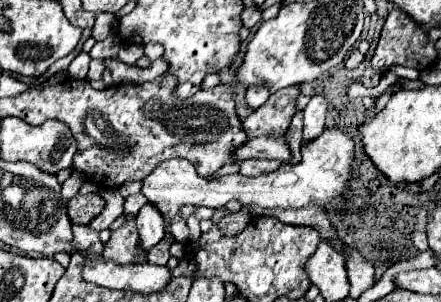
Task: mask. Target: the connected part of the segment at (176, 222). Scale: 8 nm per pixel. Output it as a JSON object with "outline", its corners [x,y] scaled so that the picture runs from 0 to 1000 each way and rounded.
{"outline":[[[739,421],[726,454],[698,467],[685,487],[685,526],[676,546],[639,546],[617,573],[603,579],[580,579],[580,586],[553,586],[553,579],[512,579],[503,593],[458,593],[444,579],[444,560],[435,553],[435,540],[426,540],[422,526],[381,526],[372,540],[363,540],[363,553],[354,553],[327,599],[322,599],[322,639],[336,652],[340,672],[349,672],[367,712],[376,712],[376,732],[390,732],[385,765],[395,778],[395,791],[408,791],[408,805],[426,798],[426,752],[417,738],[417,725],[408,719],[408,685],[413,679],[454,679],[454,685],[503,685],[512,679],[522,659],[540,659],[553,685],[562,679],[585,679],[585,685],[694,685],[694,679],[712,679],[712,685],[735,685],[739,672],[748,672],[753,659],[780,646],[780,632],[789,632],[789,606],[798,593],[798,540],[803,540],[803,460],[785,427],[766,427],[766,421]]]}

